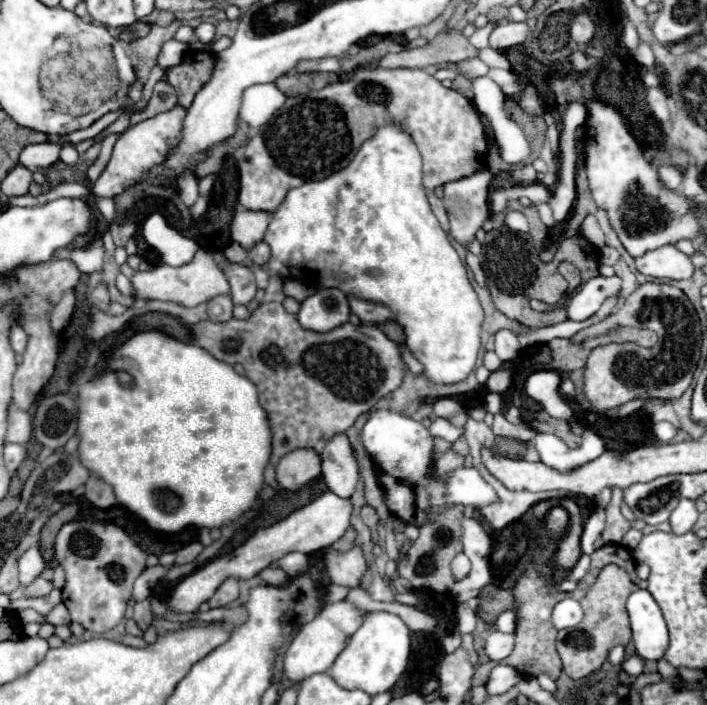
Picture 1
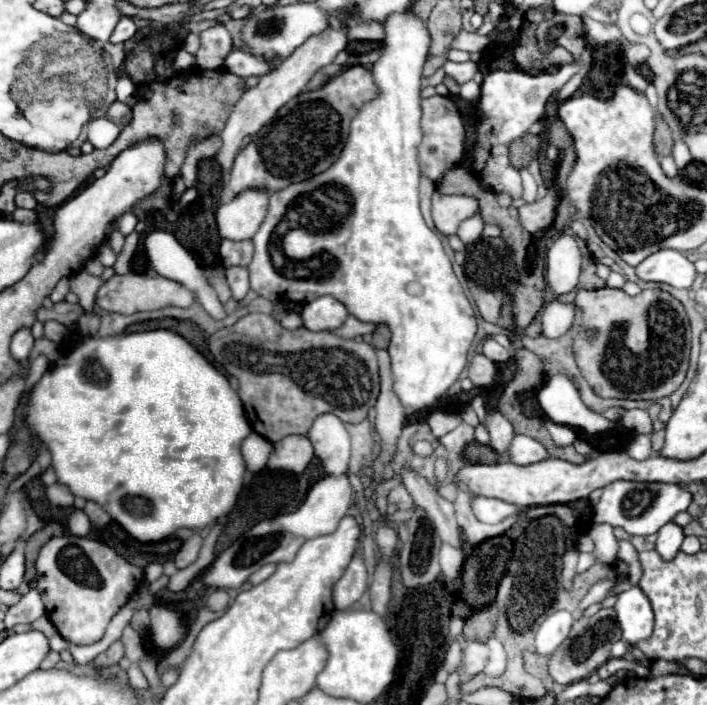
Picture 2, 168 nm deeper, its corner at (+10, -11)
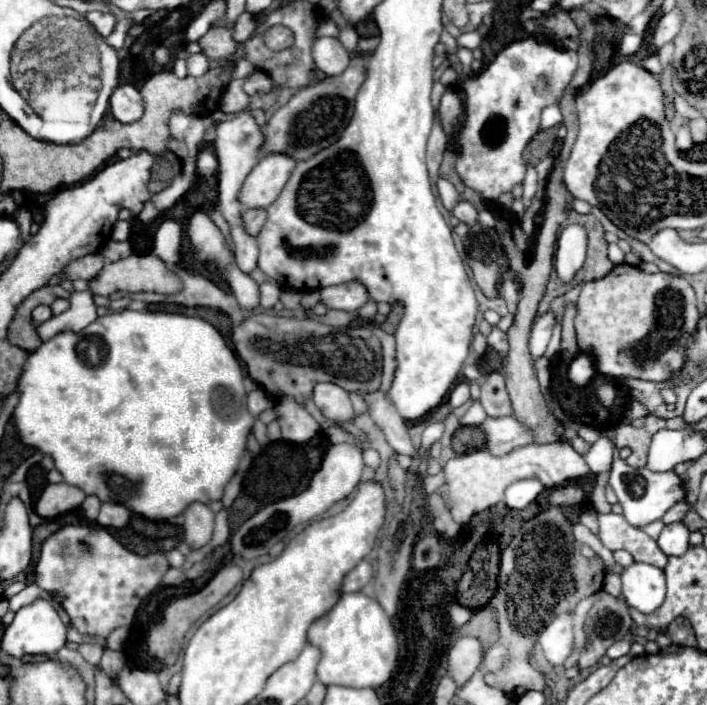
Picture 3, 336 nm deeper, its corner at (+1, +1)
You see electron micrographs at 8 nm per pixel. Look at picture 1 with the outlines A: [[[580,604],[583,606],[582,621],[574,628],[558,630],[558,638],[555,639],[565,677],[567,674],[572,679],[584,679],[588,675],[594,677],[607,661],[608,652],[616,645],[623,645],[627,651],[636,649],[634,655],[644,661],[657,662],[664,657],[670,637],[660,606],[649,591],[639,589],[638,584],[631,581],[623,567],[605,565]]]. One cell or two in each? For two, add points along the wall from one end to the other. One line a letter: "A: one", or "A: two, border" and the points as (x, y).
A: two, border (638, 588), (627, 598), (625, 605), (630, 623), (631, 648)

